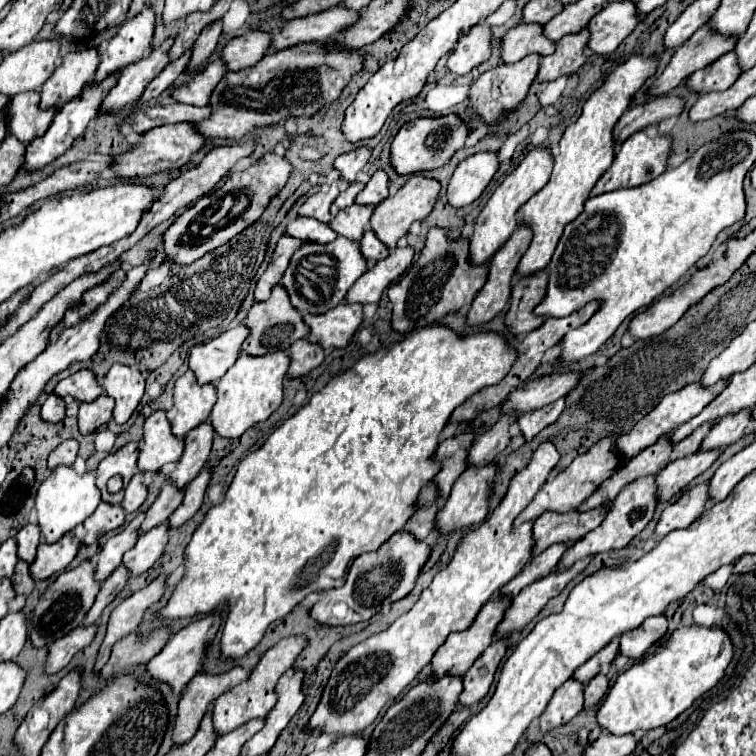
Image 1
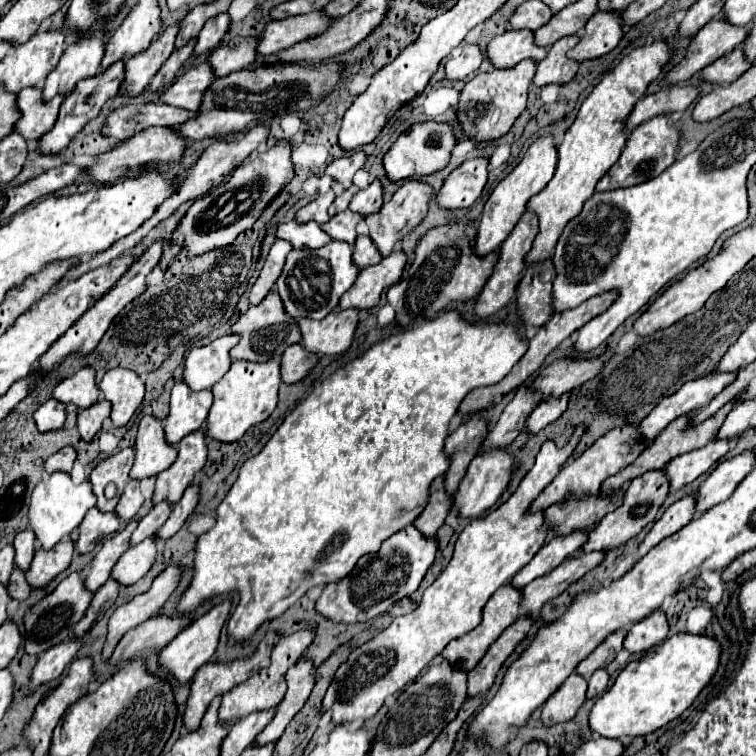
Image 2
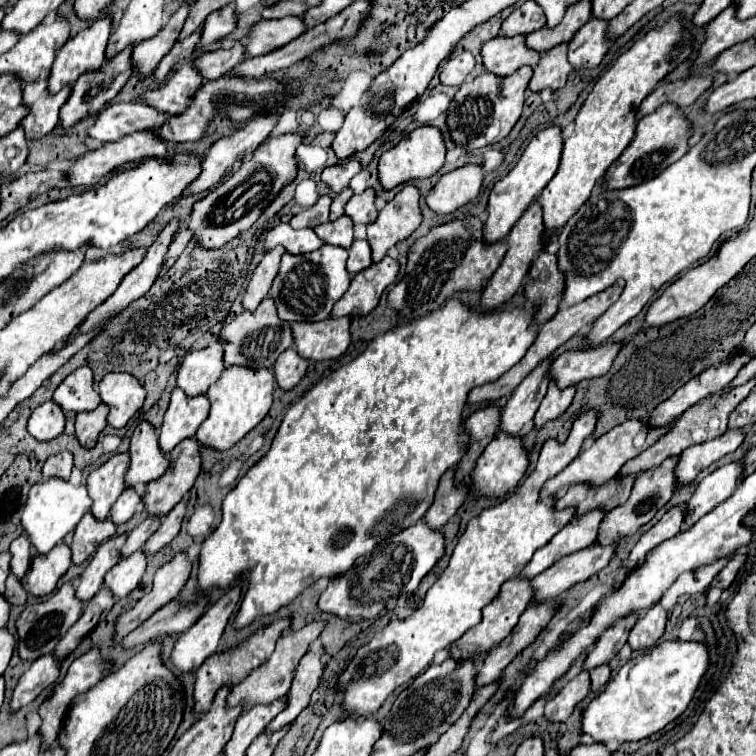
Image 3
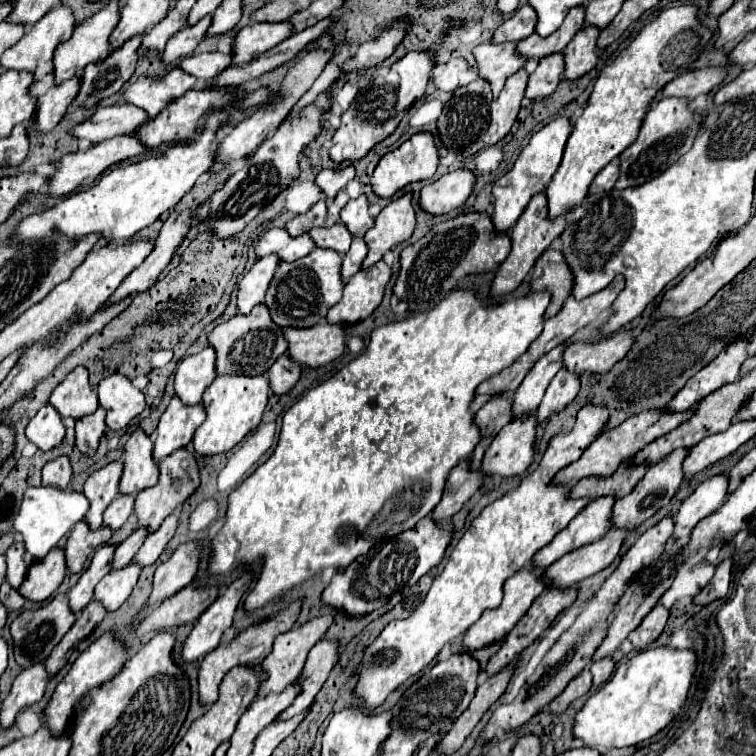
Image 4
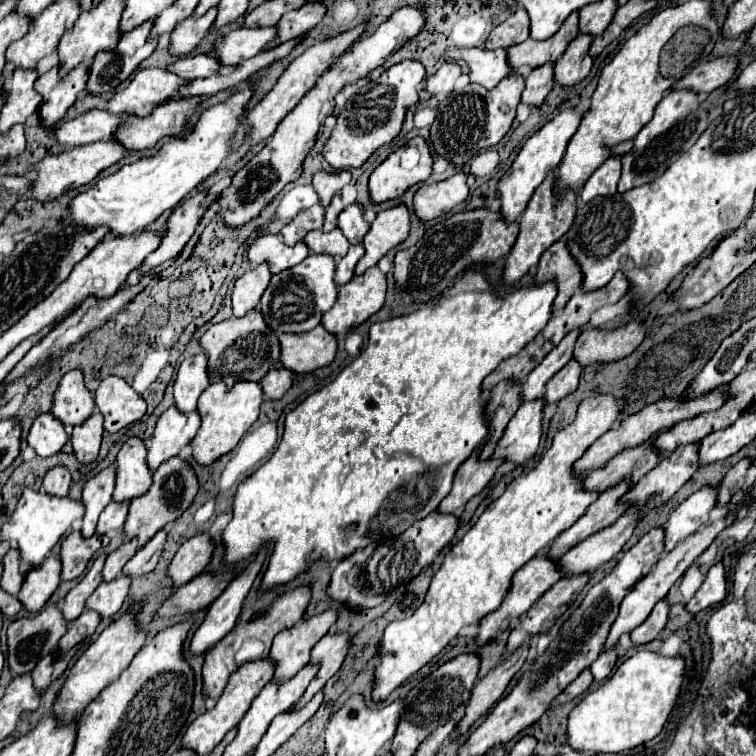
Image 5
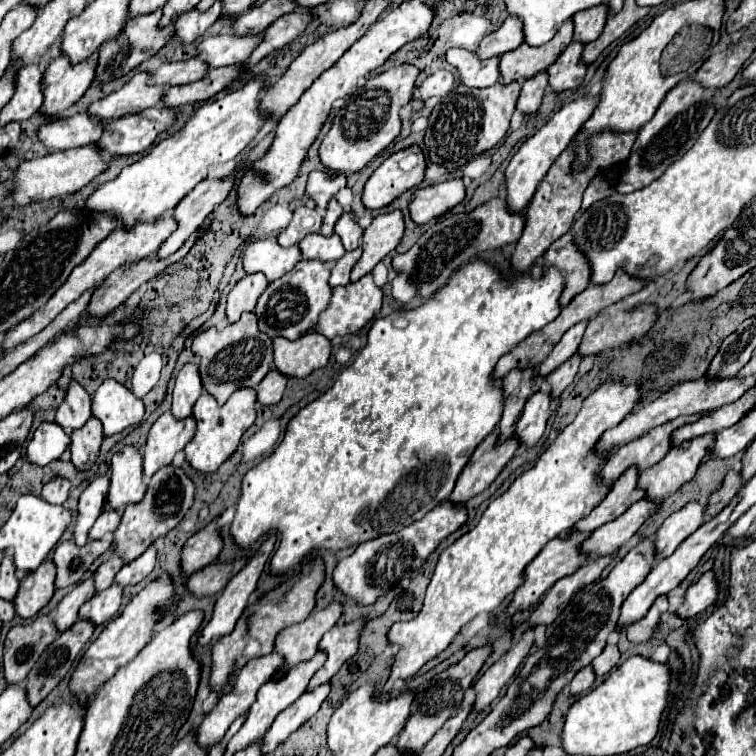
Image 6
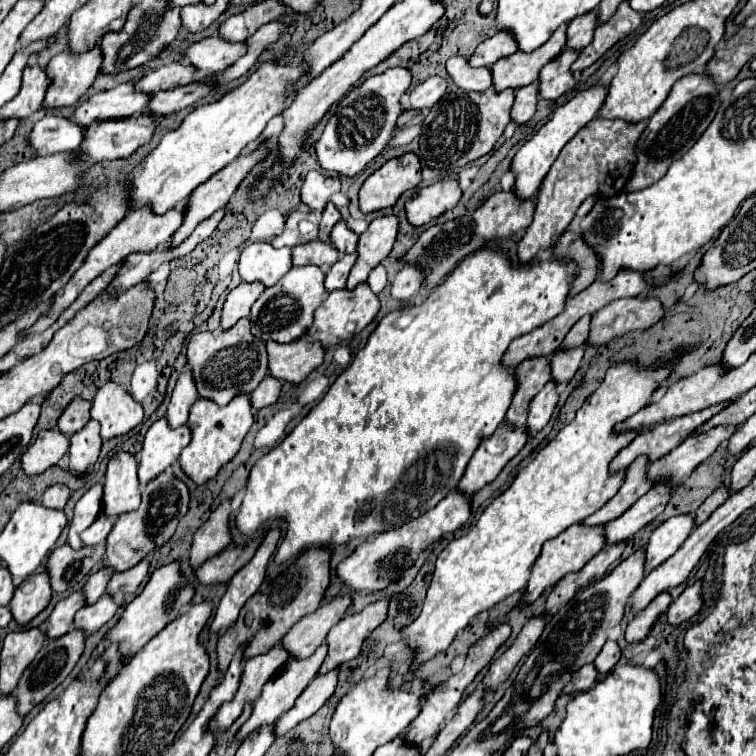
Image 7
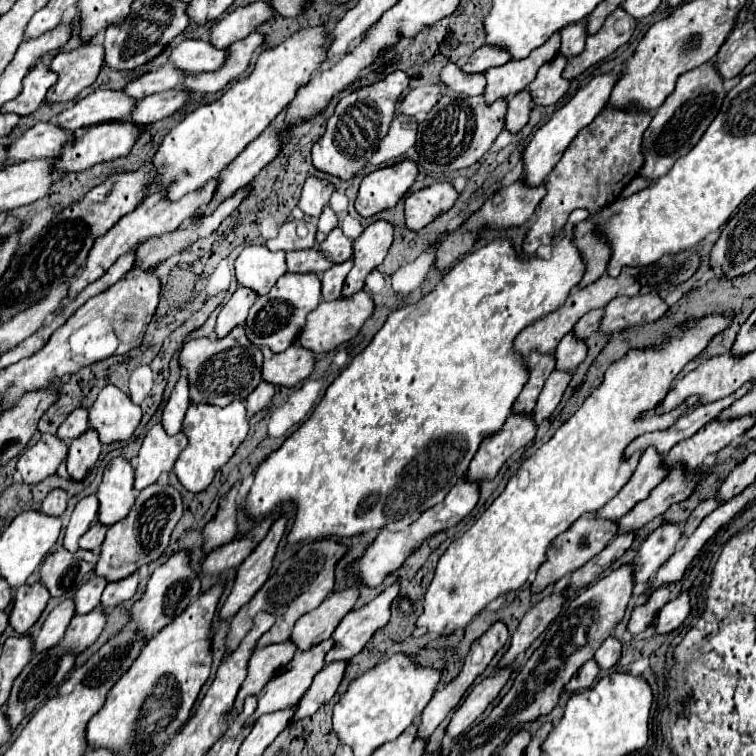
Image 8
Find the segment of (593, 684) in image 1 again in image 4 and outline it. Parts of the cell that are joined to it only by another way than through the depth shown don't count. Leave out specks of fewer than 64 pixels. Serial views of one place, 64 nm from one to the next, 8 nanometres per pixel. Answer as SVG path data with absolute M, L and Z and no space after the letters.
M604 658L604 660L598 660L590 666L590 672L594 676L594 688L600 688L612 674L614 670L614 662L610 658Z

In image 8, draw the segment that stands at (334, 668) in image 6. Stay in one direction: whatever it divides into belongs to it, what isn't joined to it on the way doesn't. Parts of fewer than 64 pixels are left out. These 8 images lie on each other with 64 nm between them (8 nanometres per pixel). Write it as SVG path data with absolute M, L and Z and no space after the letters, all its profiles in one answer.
M394 584L372 602L350 610L342 618L338 628L332 632L334 646L326 654L326 664L336 660L350 660L364 648L372 634L390 620L390 602L398 596L398 590L400 586Z

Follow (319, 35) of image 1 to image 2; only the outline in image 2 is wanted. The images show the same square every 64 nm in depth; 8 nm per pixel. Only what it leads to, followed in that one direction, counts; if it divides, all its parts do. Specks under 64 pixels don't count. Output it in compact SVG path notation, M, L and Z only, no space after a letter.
M310 12L284 20L274 20L262 32L258 52L270 56L280 50L286 50L296 42L304 42L304 38L312 38L312 34L320 34L320 30L328 26L328 22L336 22L336 18L328 18L328 14L324 12Z

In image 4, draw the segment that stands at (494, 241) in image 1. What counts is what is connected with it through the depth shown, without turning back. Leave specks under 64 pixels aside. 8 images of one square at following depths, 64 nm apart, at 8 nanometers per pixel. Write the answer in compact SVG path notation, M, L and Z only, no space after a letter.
M558 118L558 120L548 122L542 130L538 130L530 138L528 146L520 152L514 168L494 182L494 190L492 190L492 196L494 196L492 224L494 224L496 232L506 234L516 224L516 220L520 218L520 214L524 212L524 208L528 206L532 196L548 186L548 182L552 180L552 176L558 170L558 164L562 160L562 152L564 152L564 144L570 136L570 128L572 128L572 124L570 124L568 118Z

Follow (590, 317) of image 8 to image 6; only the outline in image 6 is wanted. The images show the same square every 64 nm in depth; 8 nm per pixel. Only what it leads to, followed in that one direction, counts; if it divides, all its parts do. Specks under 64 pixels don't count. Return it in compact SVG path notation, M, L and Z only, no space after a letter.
M578 322L576 326L572 326L572 328L562 336L562 340L556 344L556 348L550 352L550 356L538 366L536 376L538 376L538 378L544 378L544 376L548 376L552 370L556 370L560 364L564 364L564 362L576 352L576 348L578 348L578 344L580 344L580 340L582 340L584 330L586 330L586 322Z

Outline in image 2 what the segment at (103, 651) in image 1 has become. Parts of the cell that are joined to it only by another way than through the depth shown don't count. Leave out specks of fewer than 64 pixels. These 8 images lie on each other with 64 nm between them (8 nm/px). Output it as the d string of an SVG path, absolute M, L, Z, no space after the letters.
M168 566L164 572L160 572L156 576L150 590L134 596L130 602L126 602L114 610L114 614L110 616L110 622L108 622L108 638L102 648L102 660L110 658L110 654L114 652L114 646L128 630L146 622L154 612L160 610L160 606L168 600L168 596L176 588L178 578L180 578L178 566Z

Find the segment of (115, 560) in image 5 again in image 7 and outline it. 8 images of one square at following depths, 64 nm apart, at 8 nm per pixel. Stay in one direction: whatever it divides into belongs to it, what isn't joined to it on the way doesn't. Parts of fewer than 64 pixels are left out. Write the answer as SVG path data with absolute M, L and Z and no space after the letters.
M100 568L98 572L94 572L88 582L84 584L84 590L86 590L86 604L92 604L96 602L104 592L106 592L106 586L112 578L112 570L104 570Z

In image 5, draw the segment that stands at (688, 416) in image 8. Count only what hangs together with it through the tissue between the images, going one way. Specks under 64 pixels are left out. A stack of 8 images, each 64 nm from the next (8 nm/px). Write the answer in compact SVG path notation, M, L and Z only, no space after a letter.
M654 438L644 442L642 446L622 450L616 458L612 458L604 468L590 472L584 478L584 490L586 492L604 492L620 480L628 480L630 488L658 464L658 452L652 448Z

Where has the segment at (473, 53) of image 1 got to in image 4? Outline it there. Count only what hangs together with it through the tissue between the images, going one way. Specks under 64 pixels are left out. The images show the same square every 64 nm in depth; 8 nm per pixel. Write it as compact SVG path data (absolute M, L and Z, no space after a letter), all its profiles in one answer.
M452 58L448 64L444 64L436 76L434 76L434 84L436 88L448 92L448 90L456 90L458 88L458 78L462 72L468 70L468 62L464 58Z

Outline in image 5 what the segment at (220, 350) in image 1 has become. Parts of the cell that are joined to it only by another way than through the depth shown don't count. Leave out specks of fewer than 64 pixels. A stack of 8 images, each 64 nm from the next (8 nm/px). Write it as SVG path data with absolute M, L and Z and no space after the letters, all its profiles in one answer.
M202 352L198 356L186 358L178 368L178 378L174 380L174 402L180 412L192 412L198 406L200 394L210 386L208 378L208 356Z

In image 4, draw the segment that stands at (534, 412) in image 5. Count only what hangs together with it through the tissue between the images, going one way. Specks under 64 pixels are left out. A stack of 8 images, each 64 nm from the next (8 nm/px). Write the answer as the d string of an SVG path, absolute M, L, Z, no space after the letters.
M536 416L514 420L488 446L482 472L484 478L514 478L520 476L532 462L532 446L536 438Z

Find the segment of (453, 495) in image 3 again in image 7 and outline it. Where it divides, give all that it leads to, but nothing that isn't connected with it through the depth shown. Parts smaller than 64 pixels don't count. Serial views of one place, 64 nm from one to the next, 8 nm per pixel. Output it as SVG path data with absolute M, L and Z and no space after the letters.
M502 422L492 436L480 442L472 462L466 466L464 478L460 478L458 492L470 496L482 490L486 484L494 482L508 460L512 460L522 450L526 438L528 434L524 428L512 428L508 422Z

